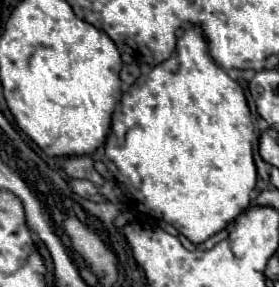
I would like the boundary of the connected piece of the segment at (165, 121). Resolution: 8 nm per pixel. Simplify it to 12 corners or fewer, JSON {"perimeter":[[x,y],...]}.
{"perimeter":[[199,27],[121,97],[107,167],[191,243],[257,183]]}

